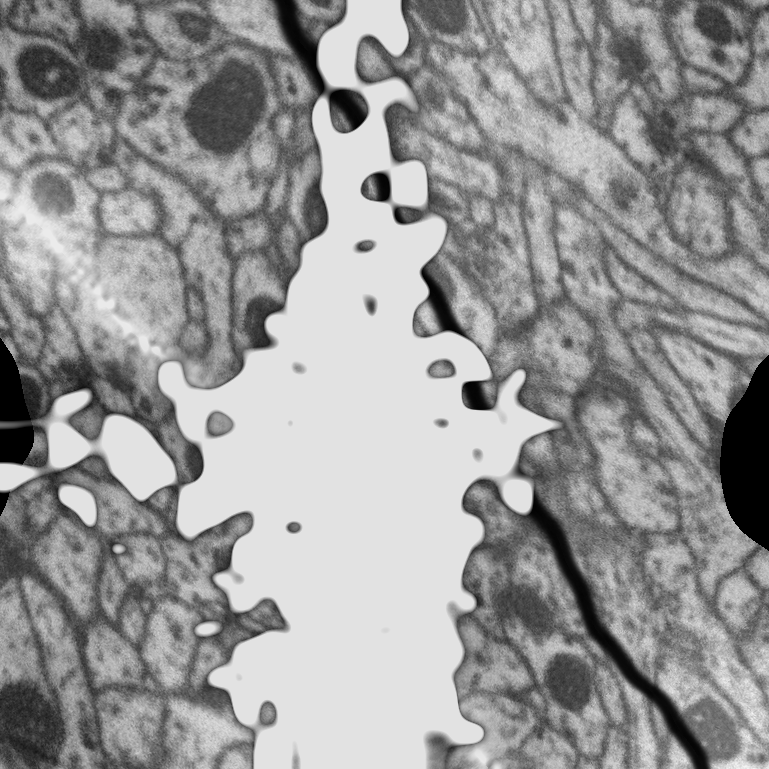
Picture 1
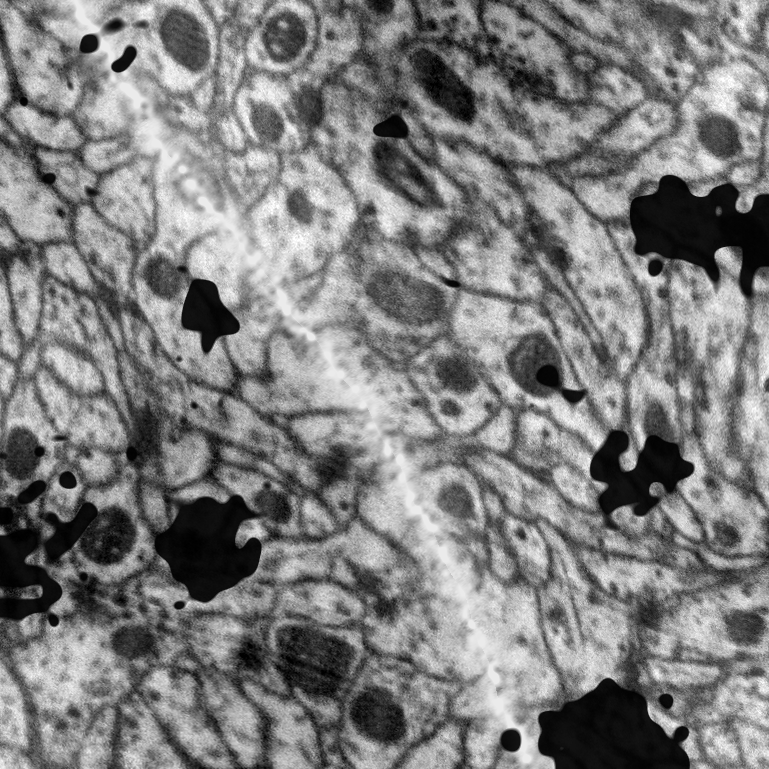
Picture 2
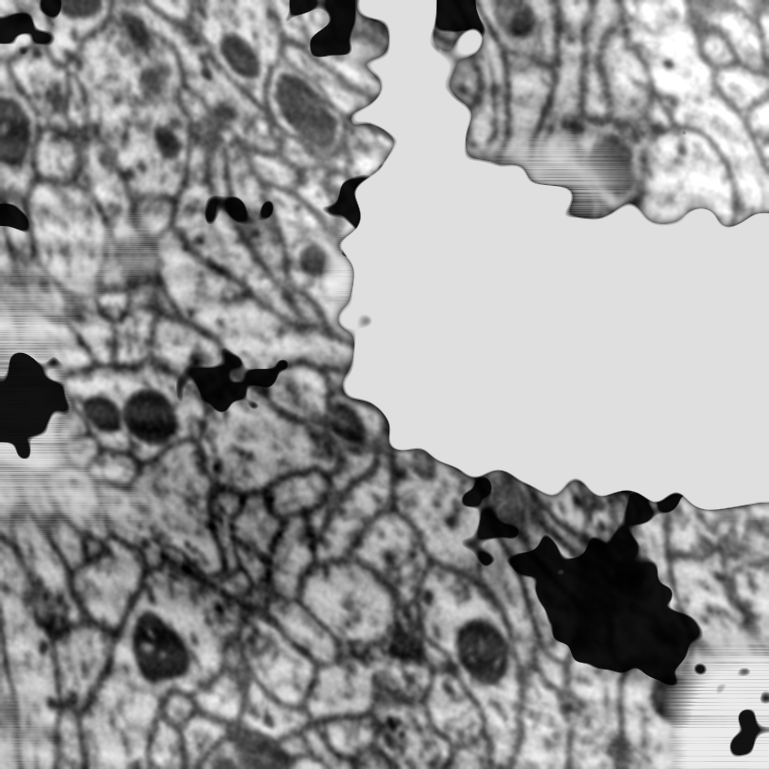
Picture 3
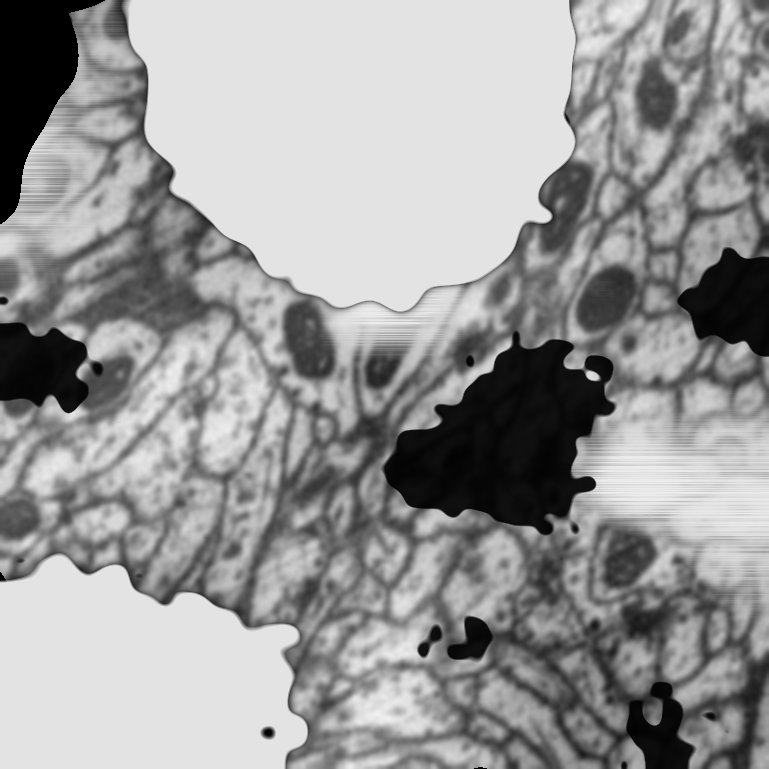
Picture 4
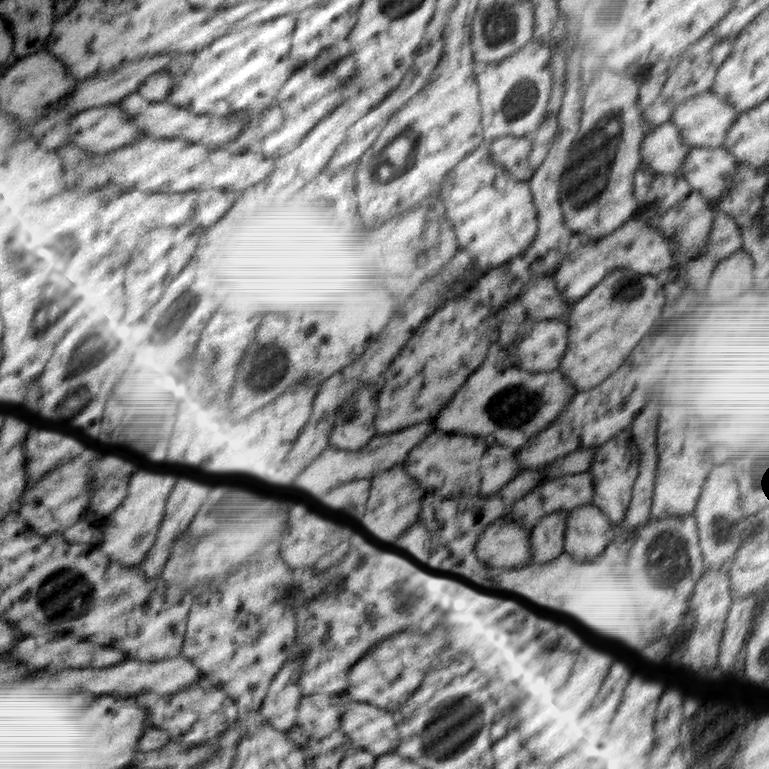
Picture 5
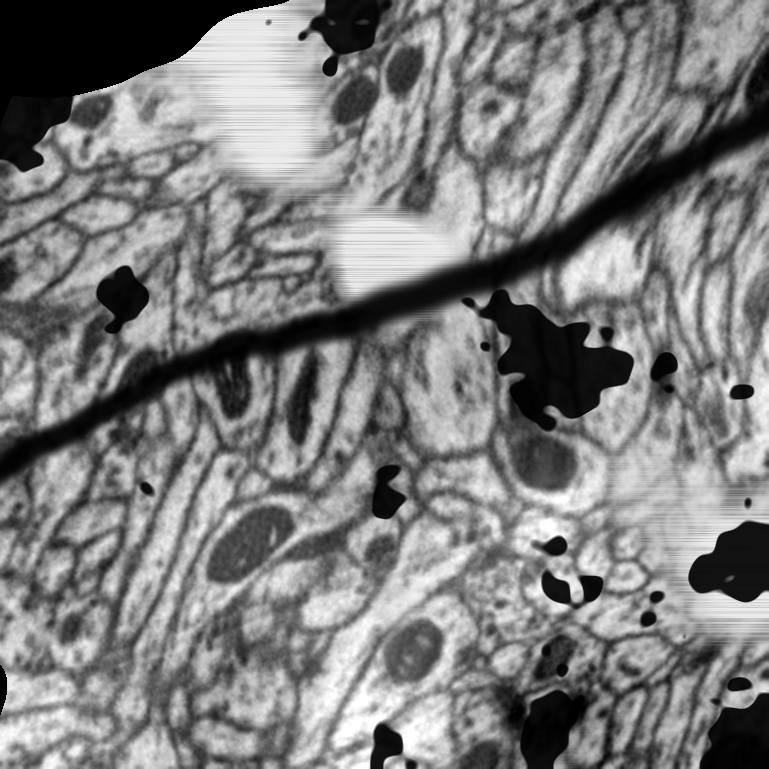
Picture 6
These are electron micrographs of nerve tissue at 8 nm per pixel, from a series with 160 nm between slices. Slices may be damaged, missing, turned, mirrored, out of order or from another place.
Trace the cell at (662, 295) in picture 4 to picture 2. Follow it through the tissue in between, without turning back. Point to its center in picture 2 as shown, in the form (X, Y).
(243, 333)

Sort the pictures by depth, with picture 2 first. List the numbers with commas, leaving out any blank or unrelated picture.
2, 5, 6, 4, 1, 3

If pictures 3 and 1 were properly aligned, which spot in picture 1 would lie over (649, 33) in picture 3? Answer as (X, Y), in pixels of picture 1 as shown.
(653, 56)

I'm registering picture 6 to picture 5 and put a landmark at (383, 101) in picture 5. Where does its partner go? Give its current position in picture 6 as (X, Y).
(393, 178)

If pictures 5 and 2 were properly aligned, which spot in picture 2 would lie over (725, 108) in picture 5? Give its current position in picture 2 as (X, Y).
(65, 109)

